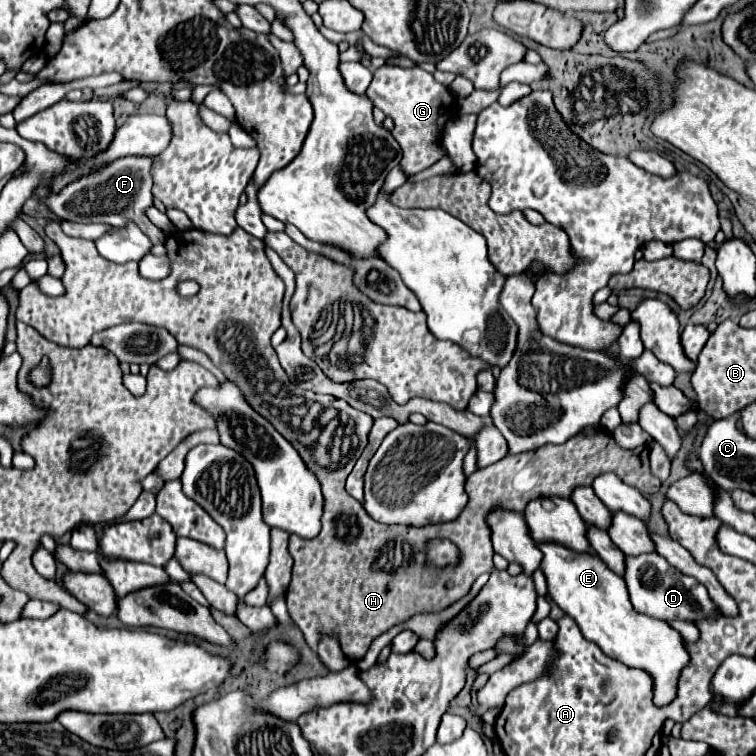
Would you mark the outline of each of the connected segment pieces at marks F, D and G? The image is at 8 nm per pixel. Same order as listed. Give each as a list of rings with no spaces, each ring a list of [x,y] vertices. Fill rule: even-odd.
[[[123,157],[107,167],[85,175],[71,185],[67,185],[59,195],[51,193],[43,199],[59,219],[77,221],[77,223],[105,223],[111,227],[123,227],[127,221],[135,221],[157,245],[157,227],[147,219],[145,209],[153,205],[153,179],[151,179],[151,161],[153,157]]]
[[[643,553],[639,557],[625,557],[625,583],[627,583],[627,591],[629,591],[629,599],[631,605],[645,613],[651,615],[655,619],[681,619],[681,621],[689,621],[695,623],[697,619],[709,617],[717,611],[717,605],[711,601],[707,589],[693,577],[683,575],[679,569],[671,567],[667,563],[667,559],[663,559],[659,553]]]
[[[383,65],[373,73],[367,97],[395,123],[391,135],[401,145],[403,157],[399,161],[399,167],[403,169],[405,175],[415,175],[447,155],[445,147],[441,145],[441,135],[445,123],[457,115],[457,103],[453,93],[445,85],[437,83],[431,73],[419,67],[403,69],[403,67]]]

